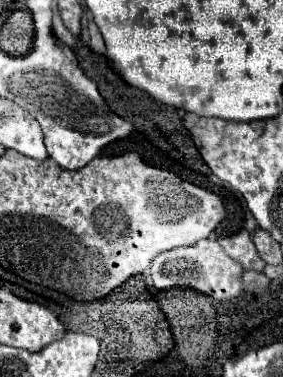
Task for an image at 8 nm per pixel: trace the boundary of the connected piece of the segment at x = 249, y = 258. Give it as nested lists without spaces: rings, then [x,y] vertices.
[[[240,229],[234,235],[218,235],[218,231],[214,231],[214,239],[222,245],[222,249],[236,259],[244,269],[254,269],[254,271],[262,271],[264,269],[264,261],[258,255],[252,237],[246,229]]]

